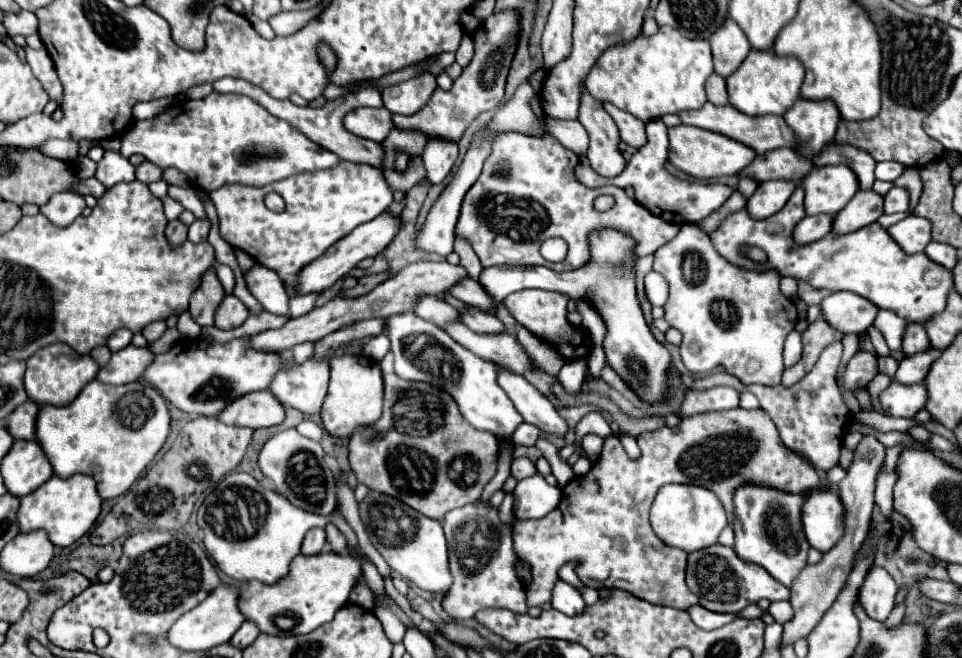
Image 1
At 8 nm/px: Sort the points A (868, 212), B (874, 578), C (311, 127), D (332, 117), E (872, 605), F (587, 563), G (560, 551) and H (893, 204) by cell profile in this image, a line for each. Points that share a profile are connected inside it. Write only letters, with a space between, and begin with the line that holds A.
A
B E
C D
F G
H

